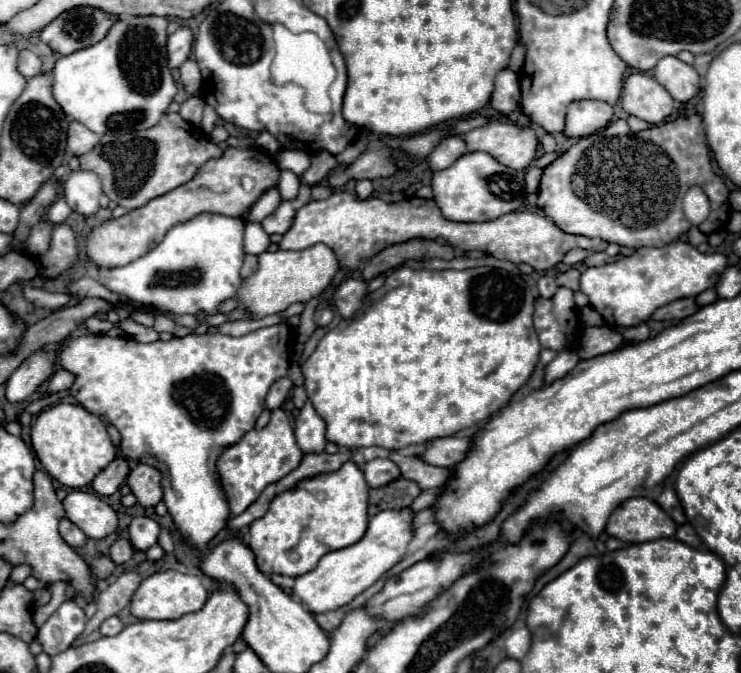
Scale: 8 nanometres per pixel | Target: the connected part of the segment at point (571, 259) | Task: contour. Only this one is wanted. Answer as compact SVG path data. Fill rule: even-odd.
M573 249L569 251L565 257L563 257L563 263L567 265L575 265L575 263L581 263L585 257L589 257L591 251L585 251L585 249Z

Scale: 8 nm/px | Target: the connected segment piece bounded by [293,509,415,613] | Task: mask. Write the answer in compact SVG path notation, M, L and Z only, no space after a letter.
M403 509L403 511L381 511L375 517L371 517L361 541L345 549L323 555L313 571L295 577L293 597L299 599L311 613L327 613L347 605L353 597L371 587L381 575L385 575L407 551L407 545L413 539L411 533L413 515L415 513L411 509Z

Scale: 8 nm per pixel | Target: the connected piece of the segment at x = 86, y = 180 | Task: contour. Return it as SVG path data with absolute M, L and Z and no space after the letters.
M71 171L67 181L63 183L63 195L67 205L89 217L99 211L99 195L101 195L101 179L93 171Z

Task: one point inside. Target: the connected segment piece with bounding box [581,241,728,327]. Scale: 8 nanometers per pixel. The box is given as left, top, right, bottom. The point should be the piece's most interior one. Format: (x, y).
(625, 293)

